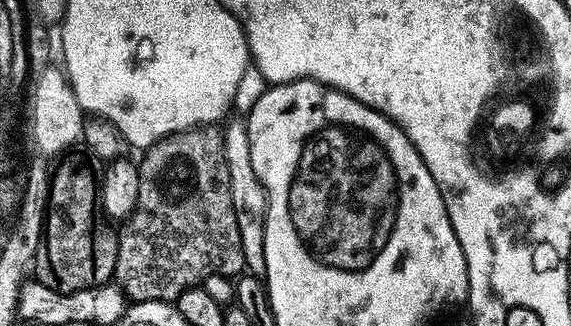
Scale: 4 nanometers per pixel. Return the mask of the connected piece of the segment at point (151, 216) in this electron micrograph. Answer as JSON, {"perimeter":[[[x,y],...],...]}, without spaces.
{"perimeter":[[[212,124],[200,127],[185,129],[180,133],[173,133],[169,137],[159,139],[151,148],[144,150],[139,161],[139,199],[137,206],[133,208],[133,213],[124,222],[125,226],[120,226],[117,238],[117,262],[115,263],[115,281],[125,292],[126,298],[130,302],[139,301],[167,301],[176,302],[183,291],[200,286],[207,279],[207,275],[222,273],[230,279],[236,278],[245,269],[243,259],[243,247],[239,239],[239,223],[237,222],[237,212],[231,203],[231,175],[228,171],[227,159],[225,158],[225,139],[220,128]]]}

